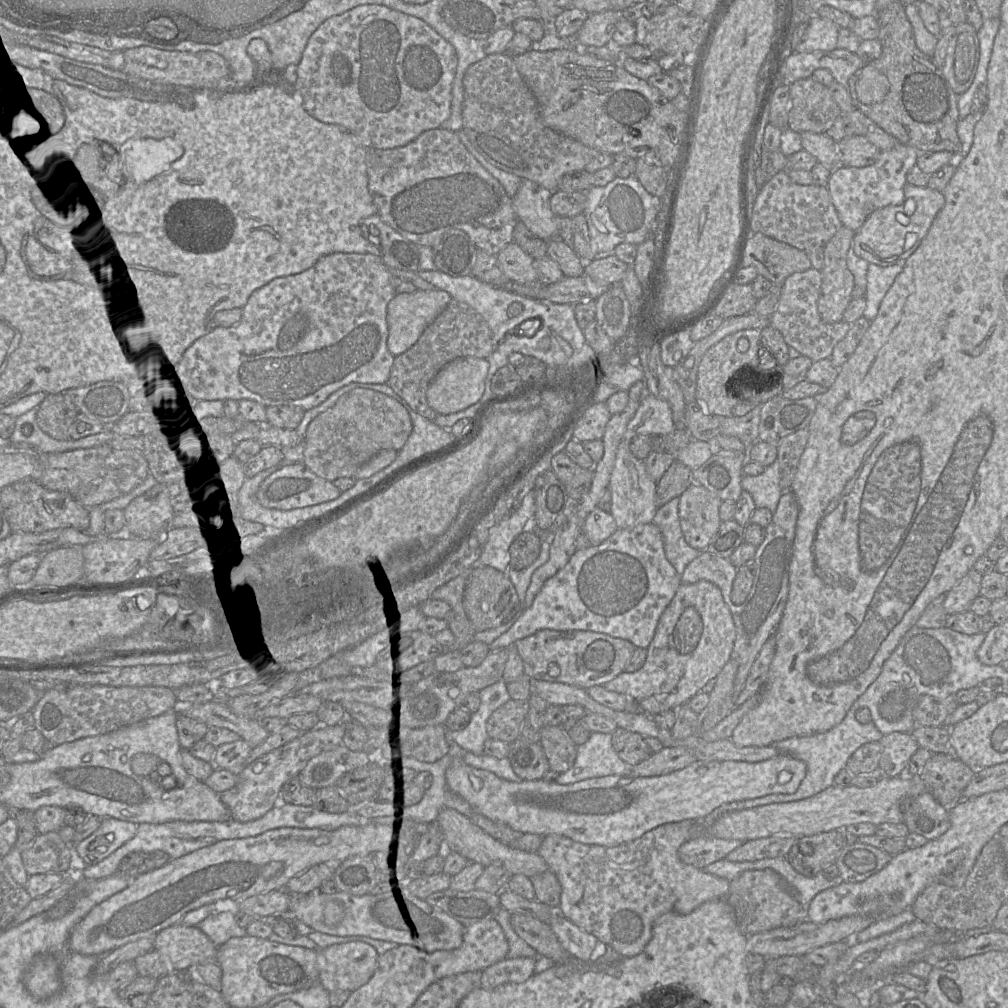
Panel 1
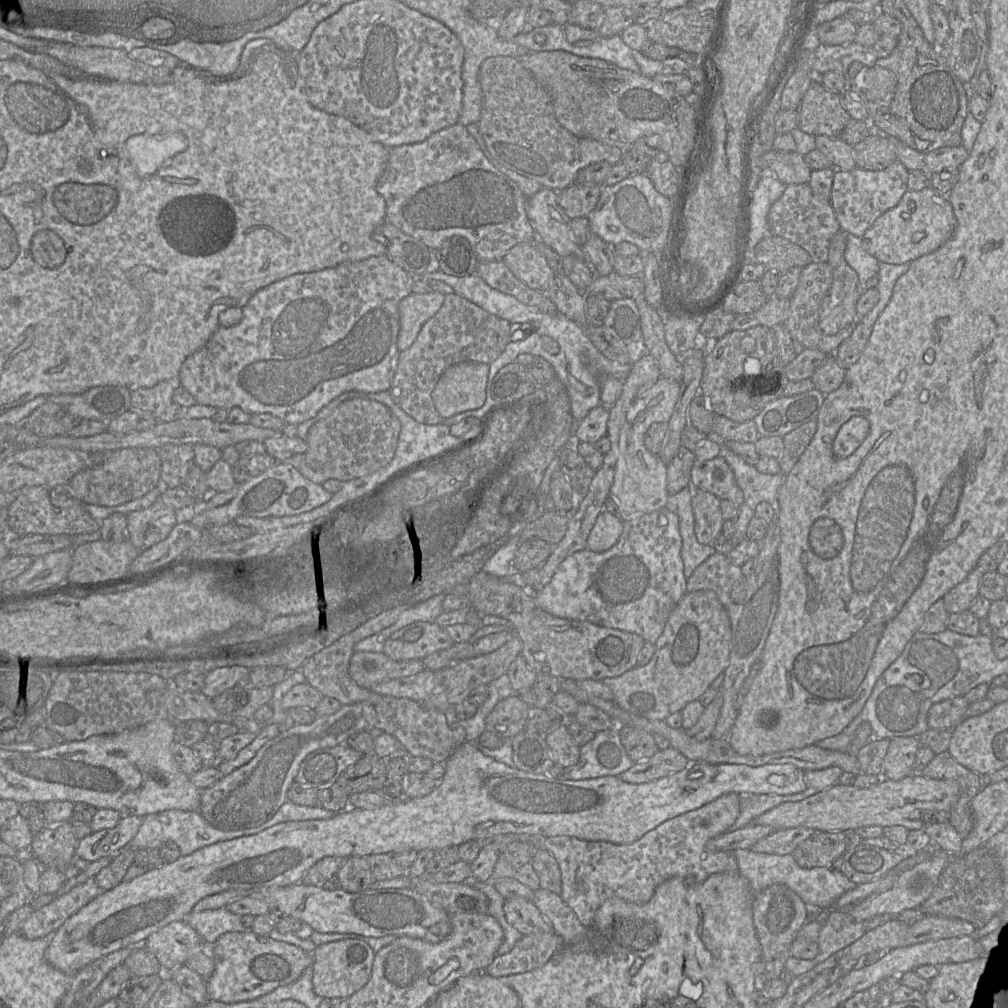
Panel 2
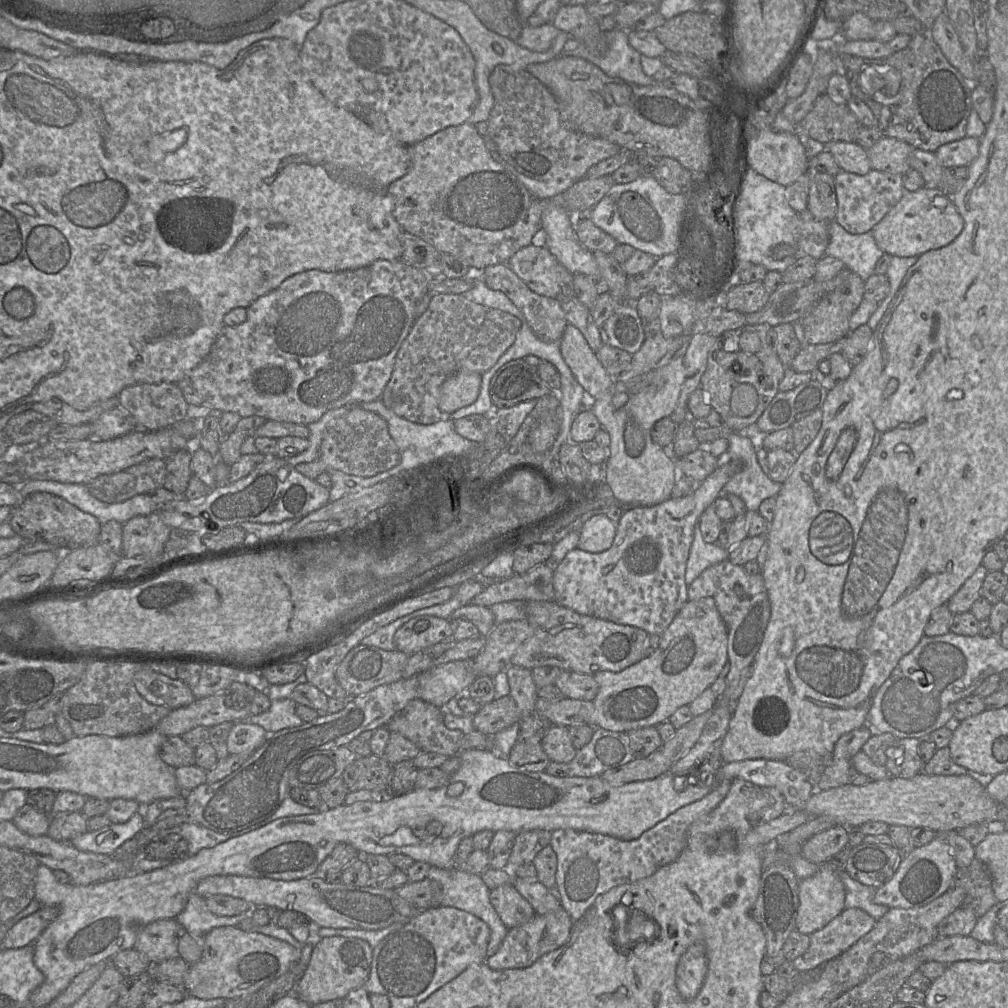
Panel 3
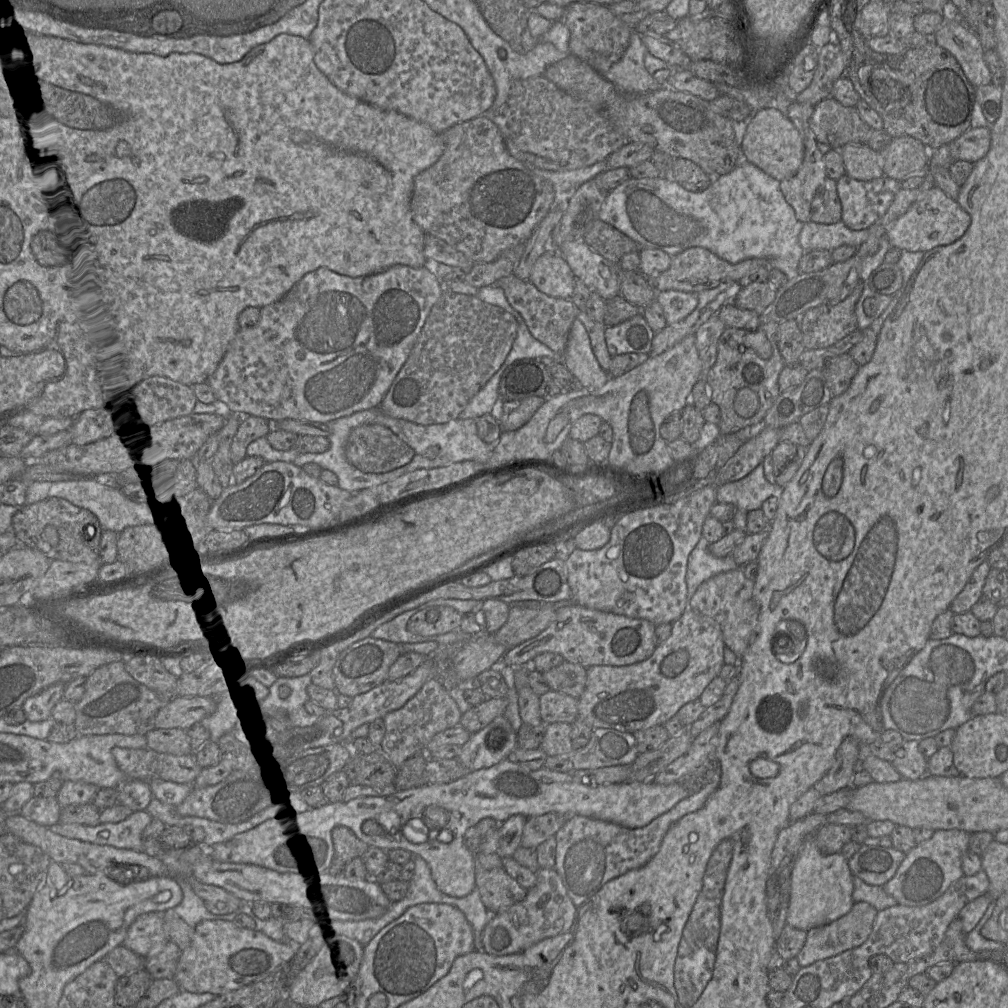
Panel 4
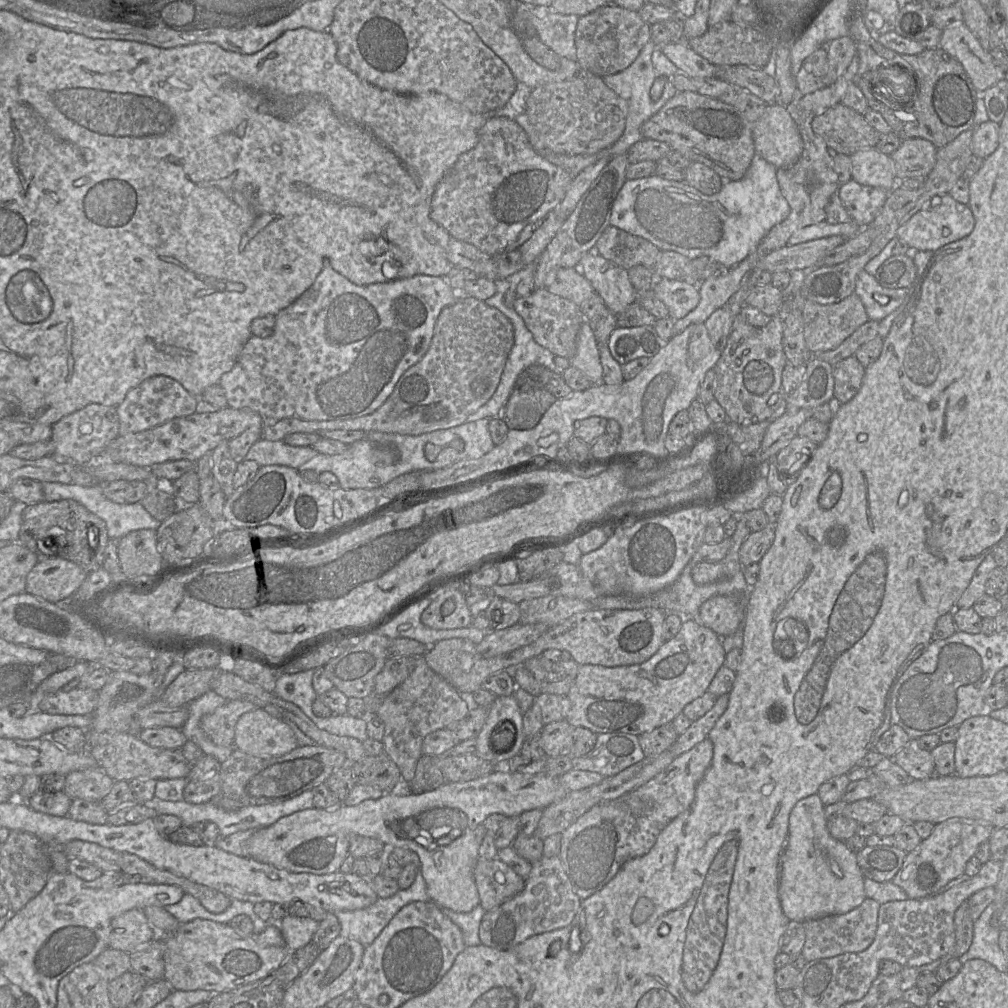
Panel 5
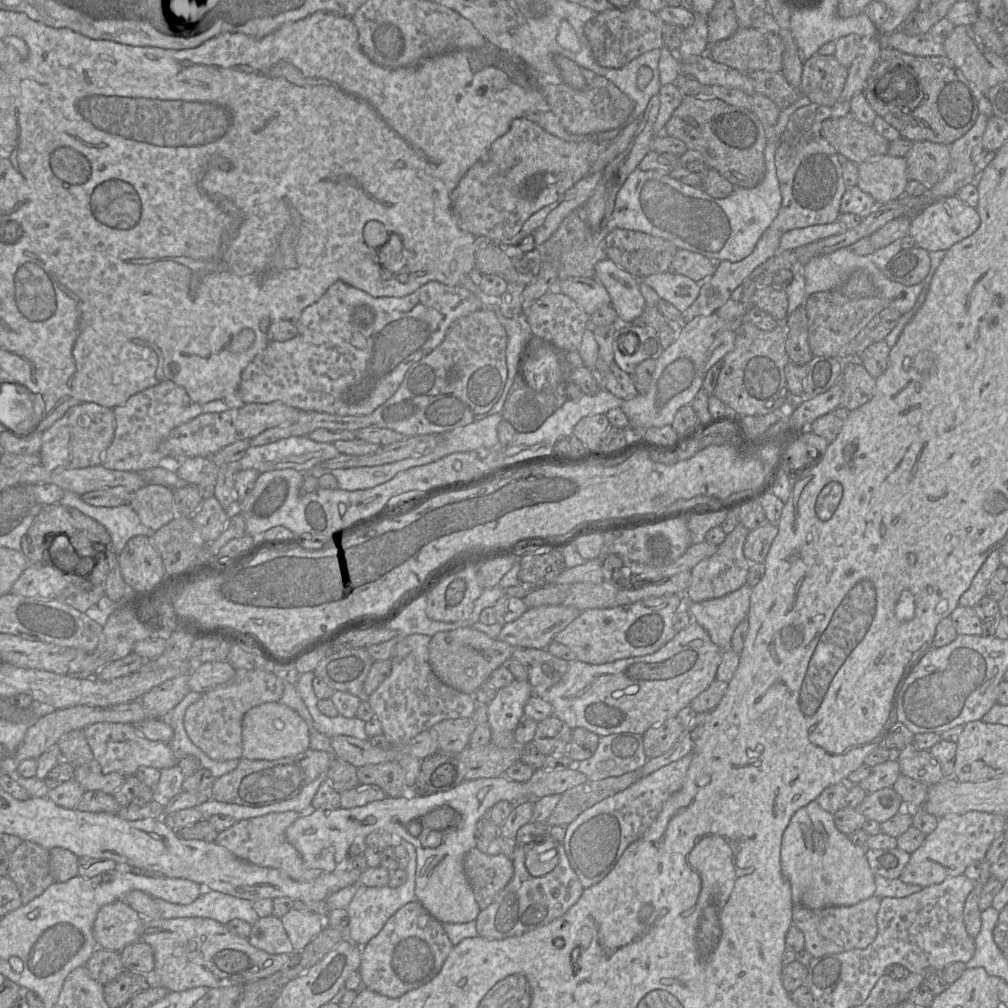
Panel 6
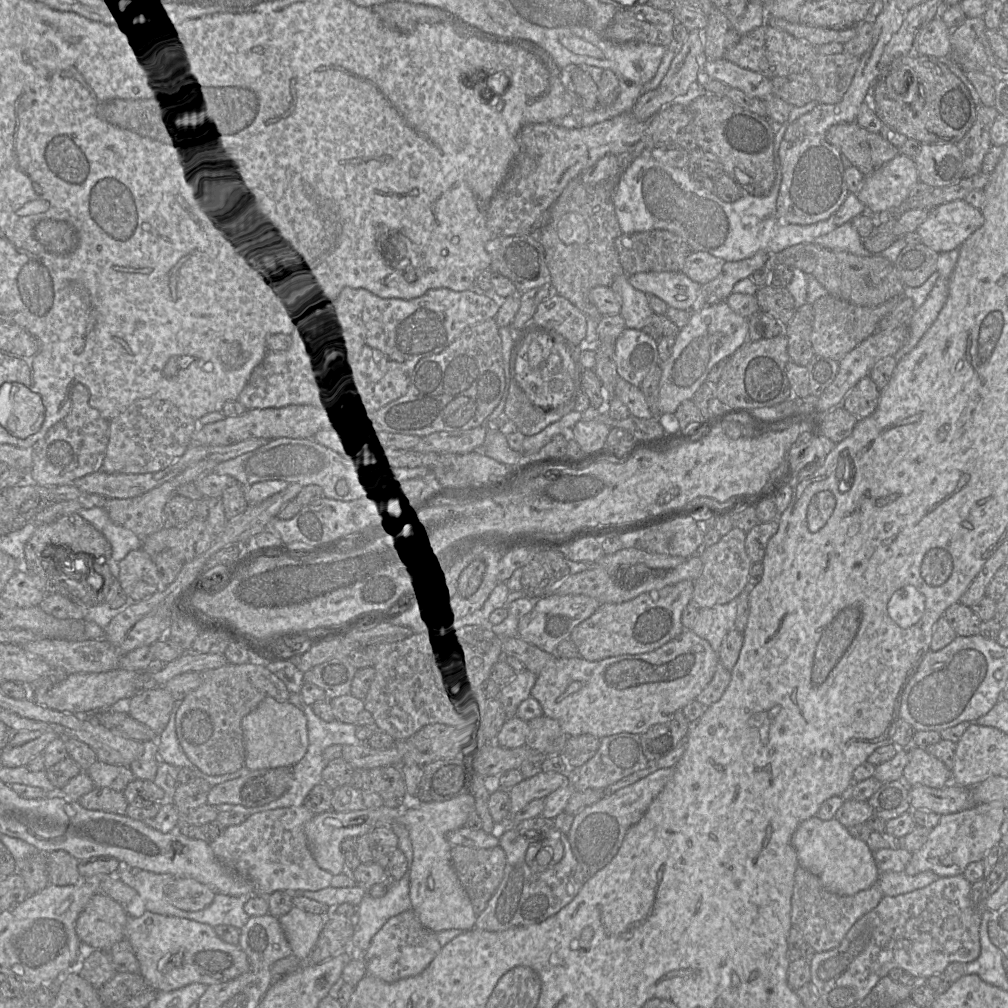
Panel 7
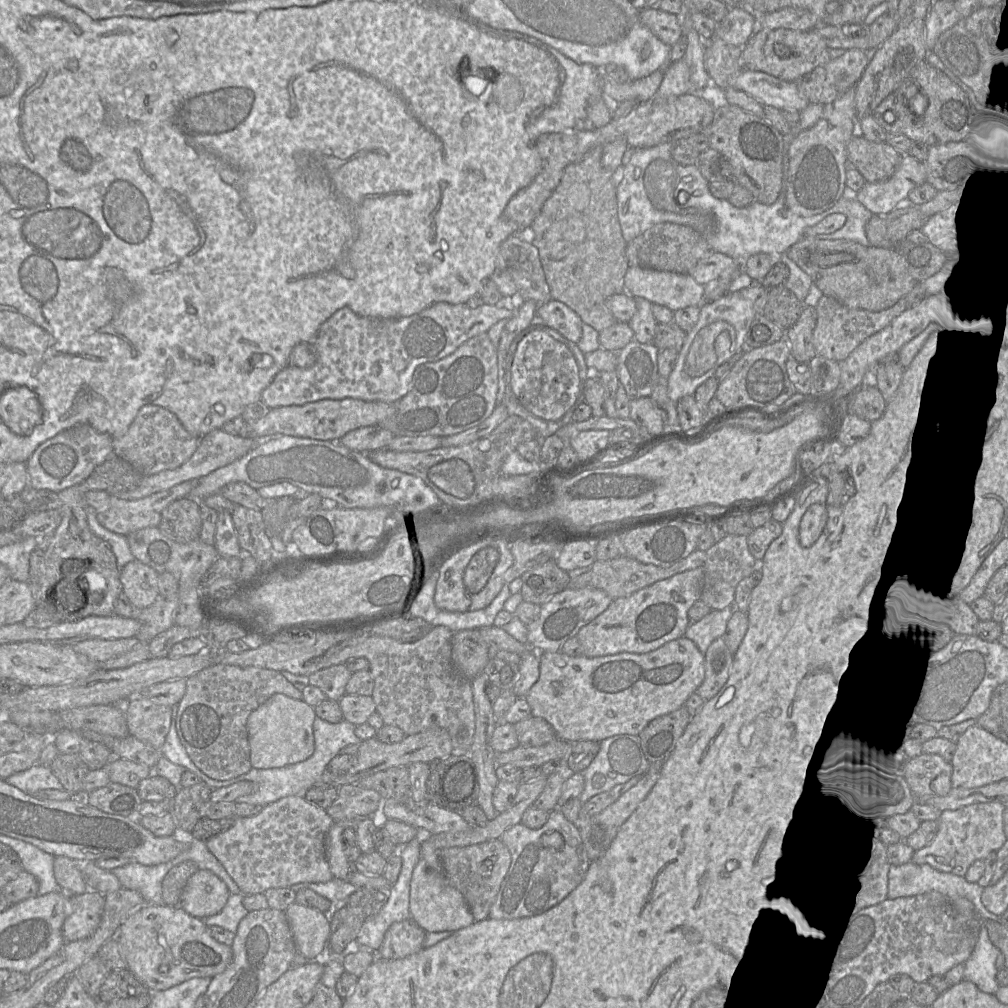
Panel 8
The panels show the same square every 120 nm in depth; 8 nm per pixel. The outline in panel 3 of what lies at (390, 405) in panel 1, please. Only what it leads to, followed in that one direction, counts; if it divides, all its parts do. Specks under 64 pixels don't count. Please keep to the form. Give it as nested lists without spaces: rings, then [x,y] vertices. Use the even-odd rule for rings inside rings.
[[[355,408],[326,429],[320,446],[320,457],[309,463],[298,464],[296,469],[311,479],[332,469],[371,477],[393,468],[400,461],[400,450],[390,435],[386,420],[375,412]]]

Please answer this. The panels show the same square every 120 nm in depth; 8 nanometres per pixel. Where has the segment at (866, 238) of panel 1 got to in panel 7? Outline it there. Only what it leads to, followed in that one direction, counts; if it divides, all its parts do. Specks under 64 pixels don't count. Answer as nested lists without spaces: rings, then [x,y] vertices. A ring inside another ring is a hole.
[[[964,199],[947,202],[930,211],[927,219],[918,226],[916,232],[924,245],[937,253],[951,251],[984,223],[980,209]]]

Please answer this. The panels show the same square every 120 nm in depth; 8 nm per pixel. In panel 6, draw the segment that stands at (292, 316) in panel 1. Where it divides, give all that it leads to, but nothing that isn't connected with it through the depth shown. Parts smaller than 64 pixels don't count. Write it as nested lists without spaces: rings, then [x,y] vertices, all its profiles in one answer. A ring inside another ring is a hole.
[[[436,281],[427,282],[415,292],[397,298],[373,297],[348,283],[335,282],[315,303],[305,309],[302,315],[295,321],[298,332],[294,338],[284,342],[270,341],[267,347],[247,365],[241,374],[241,381],[237,391],[245,404],[265,404],[280,401],[306,412],[322,412],[341,416],[371,414],[398,390],[411,365],[431,353],[442,343],[454,321],[484,307],[481,299],[466,288],[448,286]]]

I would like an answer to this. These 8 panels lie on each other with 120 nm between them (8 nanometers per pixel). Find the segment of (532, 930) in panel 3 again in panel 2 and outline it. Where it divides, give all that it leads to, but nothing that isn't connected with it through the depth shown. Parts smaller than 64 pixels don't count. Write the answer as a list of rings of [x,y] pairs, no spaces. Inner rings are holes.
[[[554,931],[523,935],[503,956],[496,956],[483,971],[492,977],[521,974],[543,966],[563,946]]]

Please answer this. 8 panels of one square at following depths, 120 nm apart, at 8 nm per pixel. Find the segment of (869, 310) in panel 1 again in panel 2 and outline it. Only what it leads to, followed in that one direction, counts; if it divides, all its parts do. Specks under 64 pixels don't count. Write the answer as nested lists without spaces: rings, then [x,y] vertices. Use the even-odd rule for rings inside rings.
[[[886,262],[879,263],[879,281],[876,286],[876,289],[879,292],[879,300],[874,308],[867,315],[859,318],[859,321],[862,321],[865,325],[869,327],[873,327],[879,314],[888,304],[897,279],[909,269],[910,263],[911,262],[901,264],[890,264]]]

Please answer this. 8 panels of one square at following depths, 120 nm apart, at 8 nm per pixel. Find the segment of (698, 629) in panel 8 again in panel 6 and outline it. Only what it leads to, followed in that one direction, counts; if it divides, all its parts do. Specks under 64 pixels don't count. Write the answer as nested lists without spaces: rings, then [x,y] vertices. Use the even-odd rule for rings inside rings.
[[[747,583],[720,598],[702,602],[689,602],[682,597],[682,607],[692,616],[692,621],[702,626],[710,639],[721,649],[730,648],[731,638],[740,622],[747,619],[752,587]]]

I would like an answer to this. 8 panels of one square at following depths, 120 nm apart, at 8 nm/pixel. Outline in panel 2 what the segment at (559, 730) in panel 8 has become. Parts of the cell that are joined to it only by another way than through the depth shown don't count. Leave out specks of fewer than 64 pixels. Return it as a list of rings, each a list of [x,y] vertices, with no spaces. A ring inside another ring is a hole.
[[[712,590],[687,592],[669,614],[664,630],[655,642],[656,649],[651,660],[618,677],[607,677],[601,681],[612,690],[613,701],[621,709],[649,720],[665,720],[689,702],[698,700],[729,665],[731,637],[731,622],[717,594]]]

